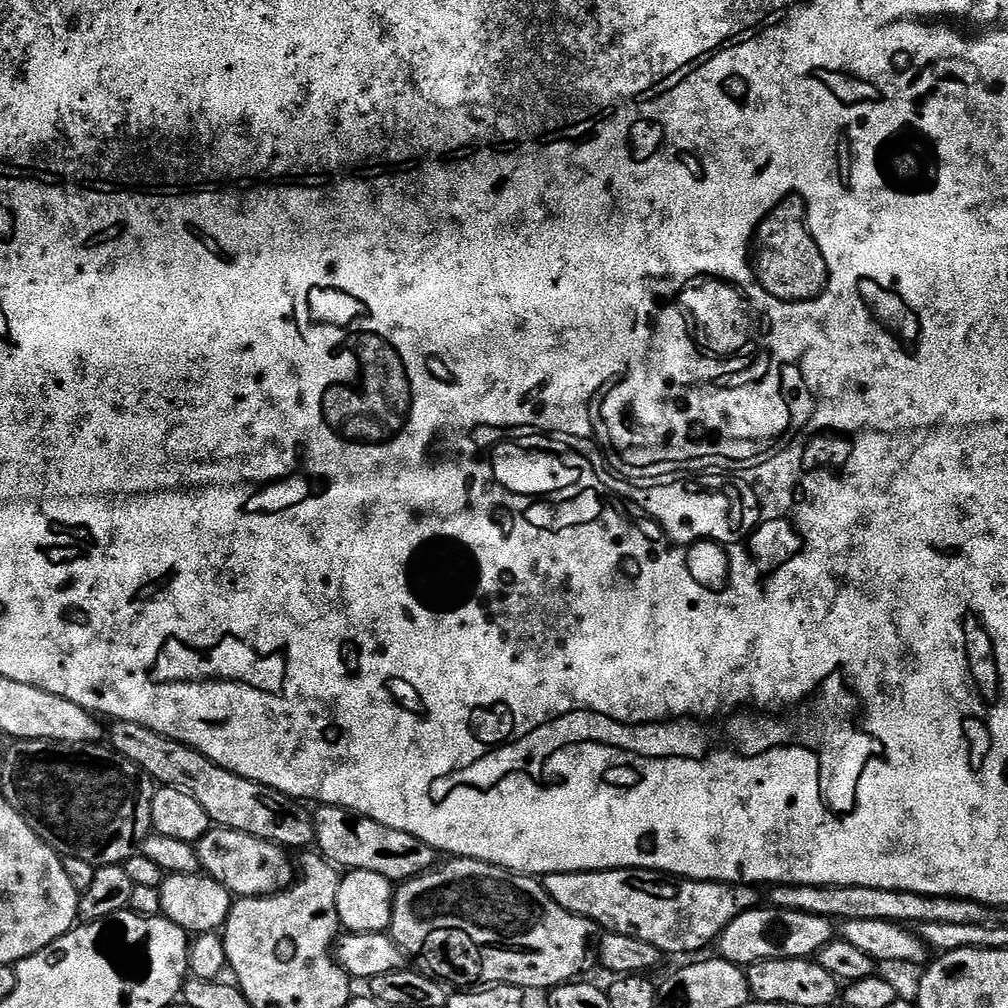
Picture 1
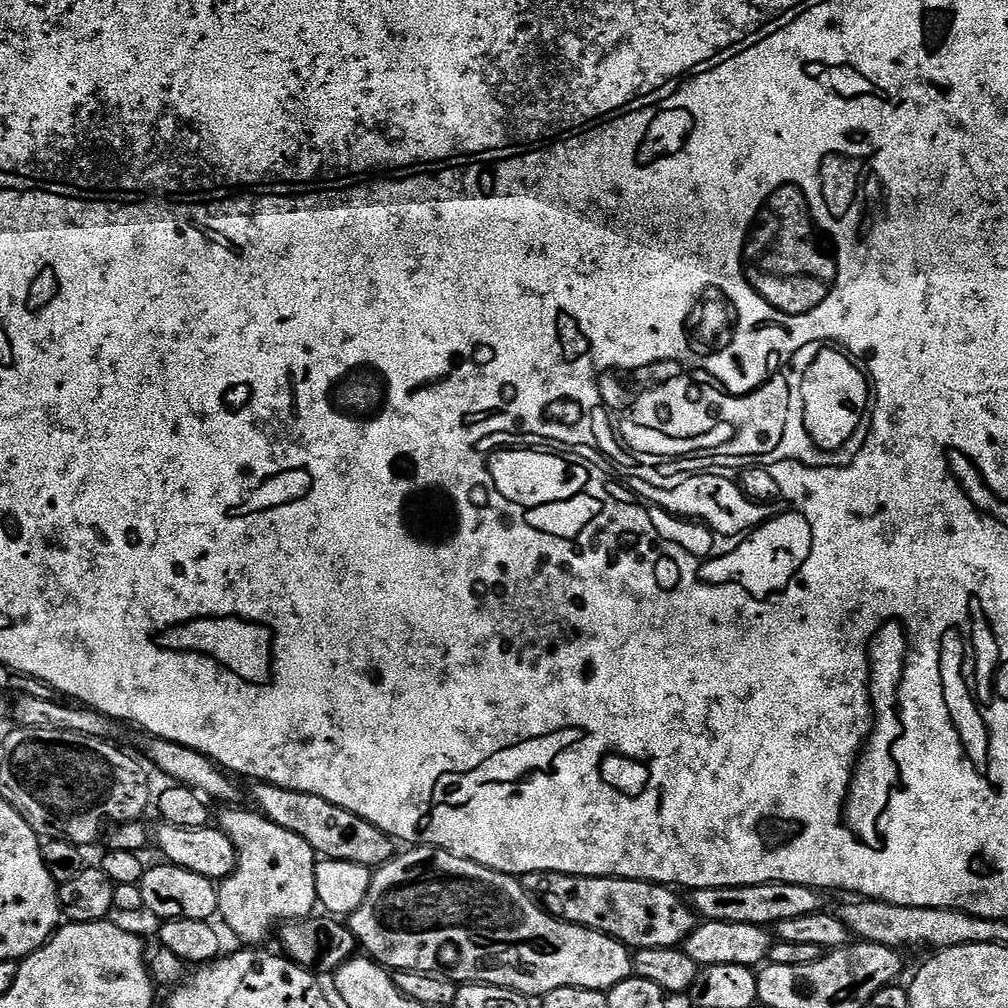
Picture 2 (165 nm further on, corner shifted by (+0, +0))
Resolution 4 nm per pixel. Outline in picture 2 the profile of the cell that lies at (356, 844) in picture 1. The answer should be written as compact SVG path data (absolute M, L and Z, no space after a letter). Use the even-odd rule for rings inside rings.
M256 782L251 785L255 807L261 816L270 822L298 834L315 850L317 857L326 860L345 860L361 864L373 870L388 863L394 855L394 841L379 828L314 794L306 794L289 788L279 788L273 784Z

